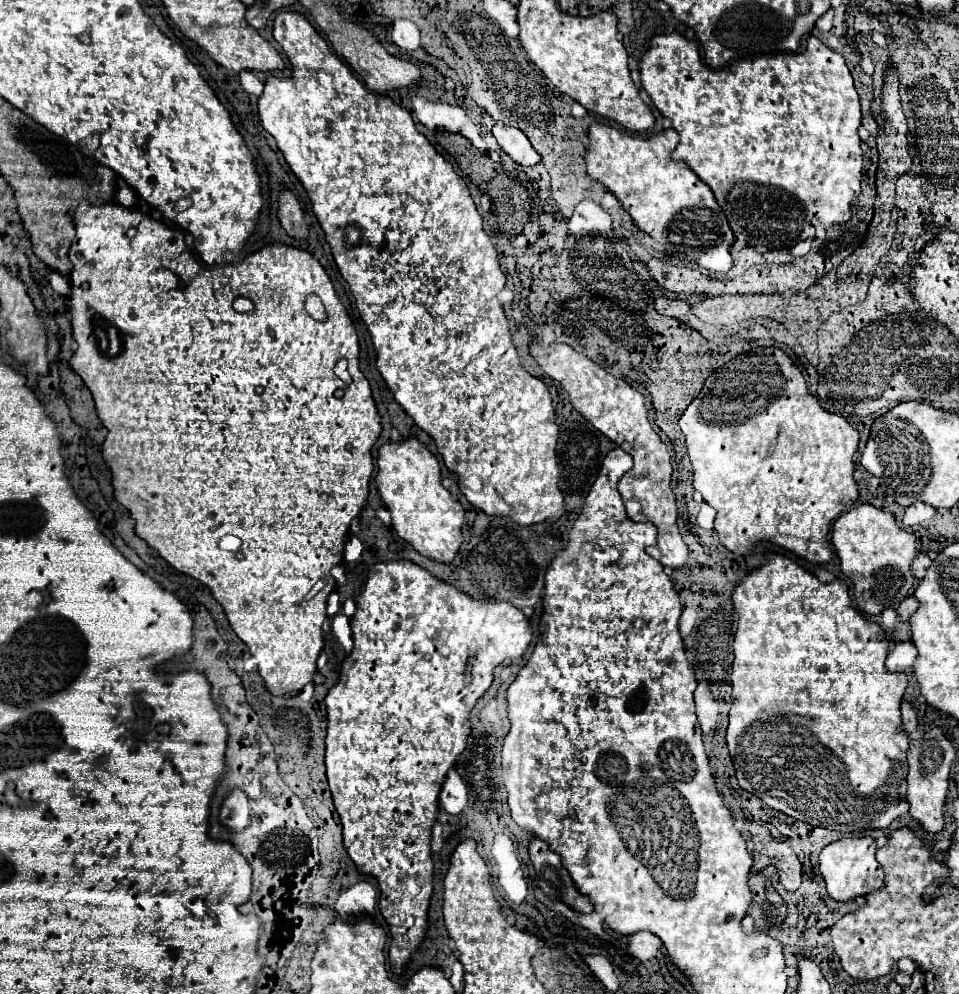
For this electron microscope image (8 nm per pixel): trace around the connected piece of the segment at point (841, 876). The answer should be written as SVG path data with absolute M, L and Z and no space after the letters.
M870 836L864 838L842 838L836 840L820 852L820 874L824 876L826 890L834 900L848 902L856 896L864 896L872 892L874 888L880 888L884 884L884 872L882 866L876 860L876 840Z

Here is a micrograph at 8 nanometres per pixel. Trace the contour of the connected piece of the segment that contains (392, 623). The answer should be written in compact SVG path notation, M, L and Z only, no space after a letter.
M394 560L394 562L378 562L370 568L368 580L364 584L364 590L356 596L356 614L350 620L352 624L352 638L354 648L344 658L340 668L338 684L334 684L326 694L326 708L328 708L328 736L326 736L326 774L328 784L334 796L334 806L340 814L342 828L344 828L344 846L350 854L350 858L356 862L358 870L364 874L372 874L378 880L380 886L380 912L390 924L390 950L388 958L392 960L392 970L400 972L410 954L418 948L422 942L426 928L428 928L428 904L432 896L432 856L430 856L430 830L436 820L438 812L438 794L442 790L442 782L448 774L448 770L454 766L458 754L466 746L466 738L470 734L470 710L474 708L476 700L490 688L492 684L492 670L512 658L520 658L532 640L532 630L528 626L526 616L522 610L512 606L506 600L474 600L472 596L466 596L464 592L458 592L454 584L448 584L444 580L438 580L436 576L430 576L430 572L424 572L424 568L418 568L418 564L410 564L408 560Z

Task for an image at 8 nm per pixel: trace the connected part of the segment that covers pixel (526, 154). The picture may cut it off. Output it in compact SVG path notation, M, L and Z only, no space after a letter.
M496 124L492 128L492 134L496 138L496 142L500 144L500 148L516 162L522 166L534 166L540 162L538 152L532 148L528 136L514 126L504 126L504 124Z

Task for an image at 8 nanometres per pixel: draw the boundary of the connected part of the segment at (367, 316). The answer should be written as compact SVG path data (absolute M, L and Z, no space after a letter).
M280 12L274 20L274 40L282 46L282 50L288 56L288 62L292 66L290 76L270 76L264 84L264 92L258 100L258 112L260 122L268 134L274 136L280 152L284 154L288 166L292 172L300 178L302 186L308 192L308 198L312 202L312 210L326 234L326 240L332 248L332 256L336 260L336 266L342 274L342 278L348 282L352 296L356 300L356 308L362 316L362 320L368 326L368 332L372 336L374 348L376 348L376 366L386 380L388 388L392 390L396 402L406 410L408 416L414 418L414 422L428 432L438 452L446 464L446 468L460 478L469 479L472 487L460 484L460 490L468 498L470 504L476 508L482 508L486 514L496 516L510 516L514 522L530 526L544 520L556 520L564 514L564 498L558 490L558 460L556 460L556 440L558 440L558 426L554 422L554 406L552 396L542 380L528 374L516 354L516 348L510 338L508 320L504 316L502 304L496 298L498 292L504 288L504 272L500 268L496 248L490 242L490 236L482 230L482 216L476 210L472 196L468 192L468 186L462 176L458 176L450 162L446 162L434 146L428 142L424 134L416 130L416 124L412 120L412 114L396 104L386 94L374 94L370 92L364 82L360 82L350 66L334 52L330 50L328 42L318 34L318 30L308 22L304 14L298 12Z

